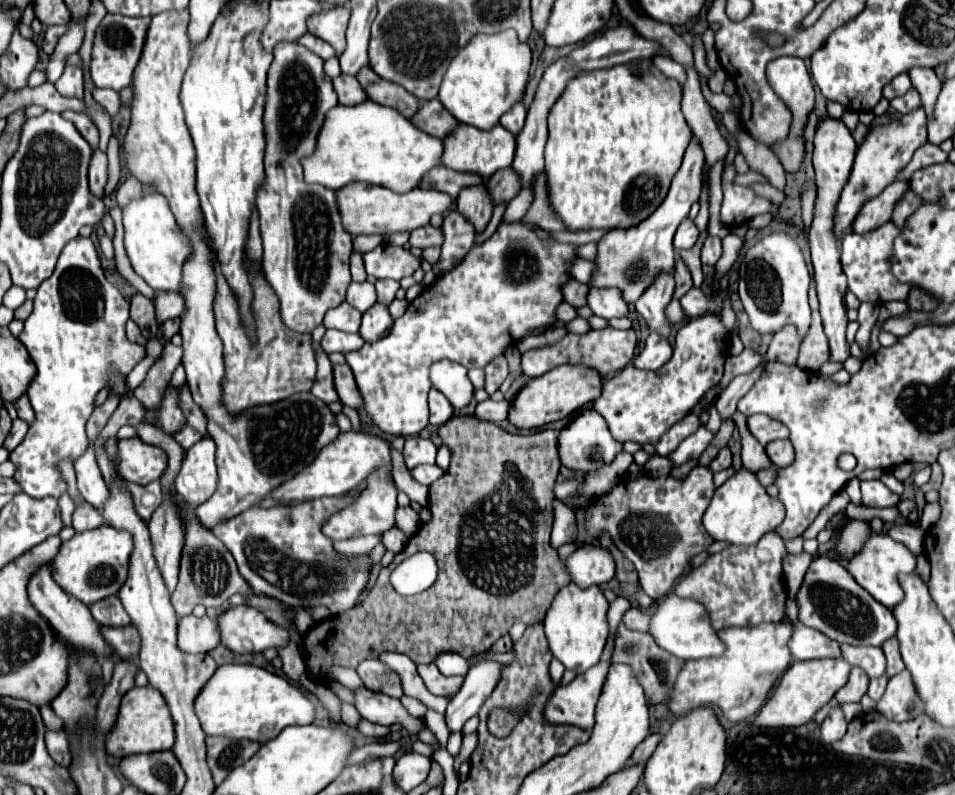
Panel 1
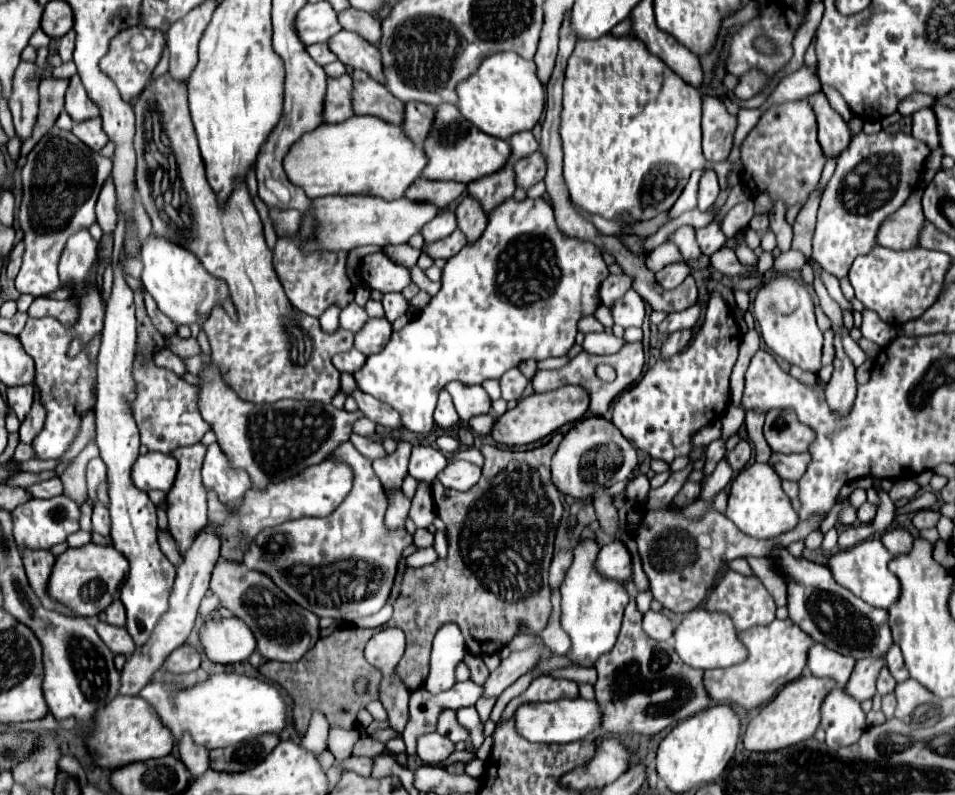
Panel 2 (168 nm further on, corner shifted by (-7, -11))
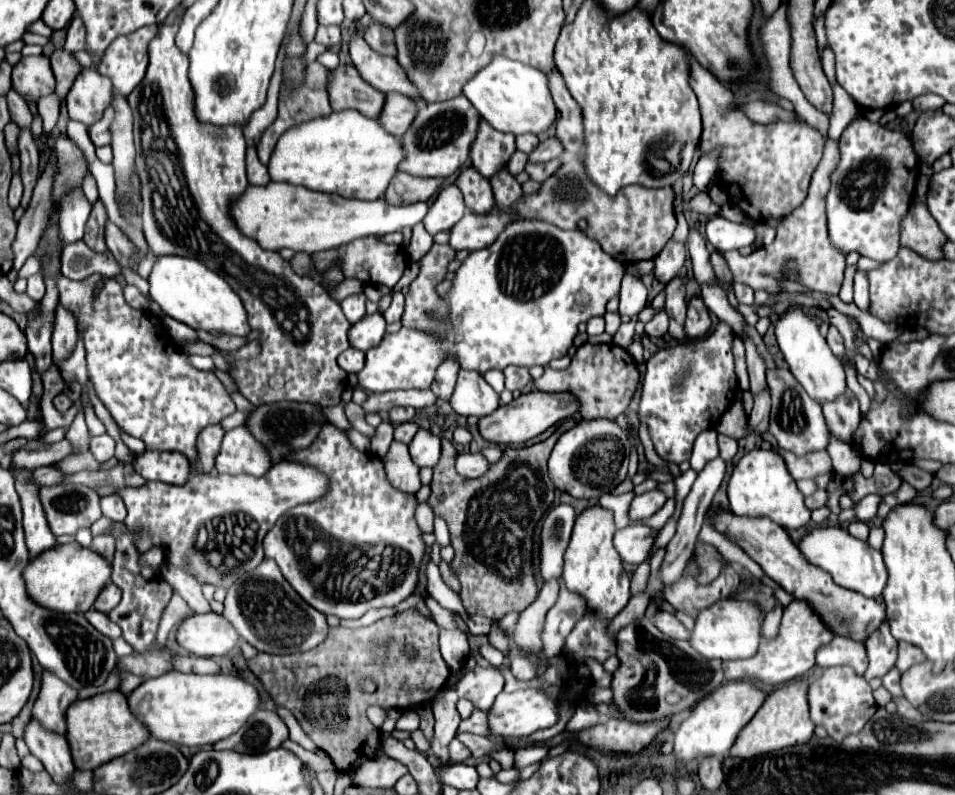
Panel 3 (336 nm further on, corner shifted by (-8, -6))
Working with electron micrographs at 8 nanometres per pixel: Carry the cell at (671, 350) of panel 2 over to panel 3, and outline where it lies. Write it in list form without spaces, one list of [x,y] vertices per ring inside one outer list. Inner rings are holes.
[[[692,299],[688,303],[688,317],[684,323],[684,333],[688,335],[688,339],[700,339],[704,337],[704,333],[708,333],[710,329],[710,315],[706,305],[702,303],[702,299]]]

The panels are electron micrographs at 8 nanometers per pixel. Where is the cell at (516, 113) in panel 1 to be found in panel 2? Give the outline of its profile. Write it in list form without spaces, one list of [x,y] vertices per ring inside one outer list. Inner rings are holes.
[[[519,132],[519,134],[511,136],[509,144],[511,144],[511,154],[515,156],[515,160],[525,158],[539,148],[539,144],[537,144],[537,140],[533,138],[531,132]]]

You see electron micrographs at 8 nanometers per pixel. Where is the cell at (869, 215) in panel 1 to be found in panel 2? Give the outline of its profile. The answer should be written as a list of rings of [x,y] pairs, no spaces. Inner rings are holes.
[[[917,188],[907,198],[907,202],[883,222],[877,236],[879,246],[891,250],[907,250],[919,246],[919,224],[925,220],[921,210],[921,194],[923,190]]]

